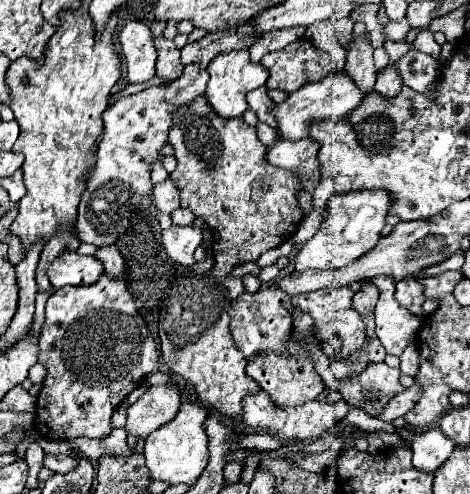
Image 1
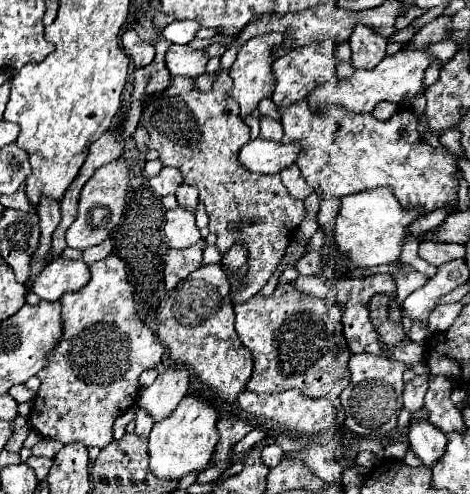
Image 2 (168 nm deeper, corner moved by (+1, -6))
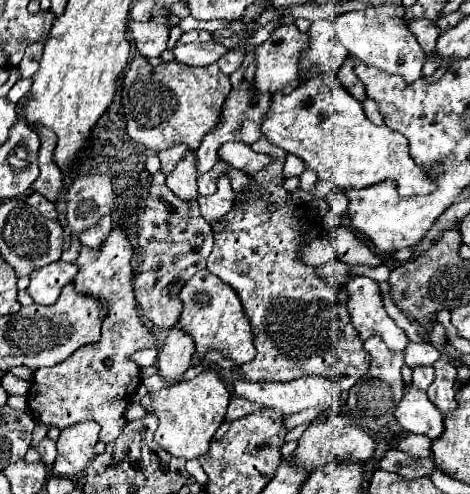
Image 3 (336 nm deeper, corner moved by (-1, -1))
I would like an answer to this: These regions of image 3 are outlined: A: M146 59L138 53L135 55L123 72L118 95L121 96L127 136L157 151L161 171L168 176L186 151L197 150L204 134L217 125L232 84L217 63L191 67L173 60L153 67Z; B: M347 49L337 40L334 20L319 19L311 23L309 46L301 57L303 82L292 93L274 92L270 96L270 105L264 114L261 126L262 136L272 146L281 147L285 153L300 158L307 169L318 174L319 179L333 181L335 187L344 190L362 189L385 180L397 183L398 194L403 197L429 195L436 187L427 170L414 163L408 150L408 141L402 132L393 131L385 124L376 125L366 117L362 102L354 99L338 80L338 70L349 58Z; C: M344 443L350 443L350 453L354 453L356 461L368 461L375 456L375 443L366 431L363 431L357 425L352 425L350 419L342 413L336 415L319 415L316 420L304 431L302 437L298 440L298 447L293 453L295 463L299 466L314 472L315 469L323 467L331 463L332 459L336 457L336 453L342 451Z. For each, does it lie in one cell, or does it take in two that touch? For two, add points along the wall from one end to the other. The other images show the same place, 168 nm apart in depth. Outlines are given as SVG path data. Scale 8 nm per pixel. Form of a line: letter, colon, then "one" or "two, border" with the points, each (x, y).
A: two, border (188, 148), (183, 143), (176, 143), (158, 152)
B: two, border (336, 74), (322, 72), (304, 81)
C: one

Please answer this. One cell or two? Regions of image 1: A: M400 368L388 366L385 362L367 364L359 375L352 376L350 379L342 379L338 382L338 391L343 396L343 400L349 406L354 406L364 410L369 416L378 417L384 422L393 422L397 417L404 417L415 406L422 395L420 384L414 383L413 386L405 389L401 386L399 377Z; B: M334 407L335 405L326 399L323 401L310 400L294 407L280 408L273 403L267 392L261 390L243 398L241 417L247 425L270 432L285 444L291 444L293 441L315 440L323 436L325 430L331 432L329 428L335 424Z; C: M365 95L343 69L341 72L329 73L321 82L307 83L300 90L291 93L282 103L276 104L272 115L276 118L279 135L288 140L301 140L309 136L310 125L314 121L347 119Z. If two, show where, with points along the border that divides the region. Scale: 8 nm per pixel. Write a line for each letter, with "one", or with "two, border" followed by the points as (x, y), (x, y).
A: two, border (406, 389), (397, 393), (384, 406), (378, 417)
B: one
C: one

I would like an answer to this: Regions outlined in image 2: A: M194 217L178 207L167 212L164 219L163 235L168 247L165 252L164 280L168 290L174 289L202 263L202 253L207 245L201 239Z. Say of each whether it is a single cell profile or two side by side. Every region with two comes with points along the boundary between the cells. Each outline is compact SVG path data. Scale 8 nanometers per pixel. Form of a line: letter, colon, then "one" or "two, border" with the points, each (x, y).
A: two, border (200, 238), (197, 242), (184, 248), (168, 248)

